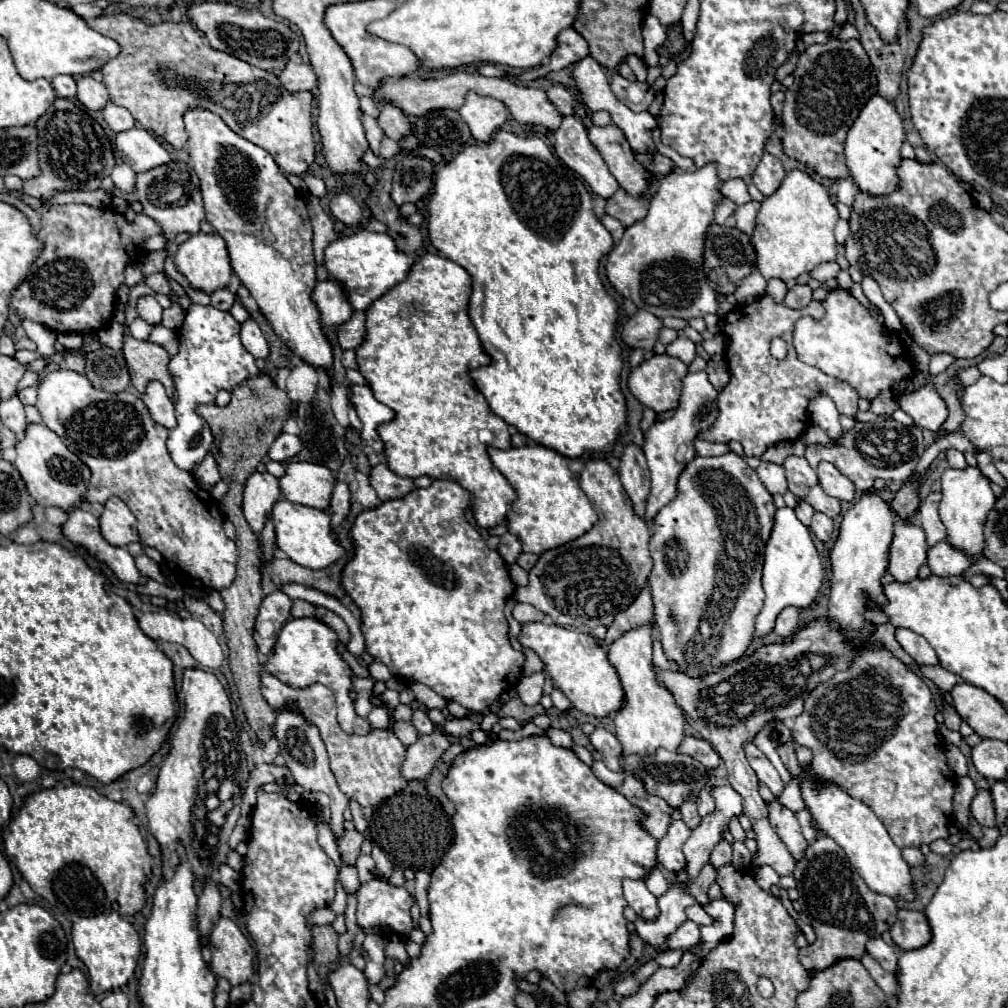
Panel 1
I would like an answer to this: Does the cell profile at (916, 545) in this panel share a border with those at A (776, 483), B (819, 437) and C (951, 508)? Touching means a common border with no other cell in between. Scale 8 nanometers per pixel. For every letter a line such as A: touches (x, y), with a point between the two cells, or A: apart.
A: apart
B: apart
C: apart

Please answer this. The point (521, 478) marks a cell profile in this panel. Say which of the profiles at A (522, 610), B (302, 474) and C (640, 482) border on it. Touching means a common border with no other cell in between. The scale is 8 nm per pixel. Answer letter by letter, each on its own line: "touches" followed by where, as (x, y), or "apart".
A: apart
B: apart
C: apart

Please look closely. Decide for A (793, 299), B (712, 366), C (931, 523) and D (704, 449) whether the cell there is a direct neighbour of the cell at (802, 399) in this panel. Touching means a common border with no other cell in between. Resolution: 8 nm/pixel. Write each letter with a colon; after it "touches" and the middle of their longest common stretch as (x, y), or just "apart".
A: touches (796, 309)
B: touches (729, 372)
C: apart
D: touches (710, 441)

